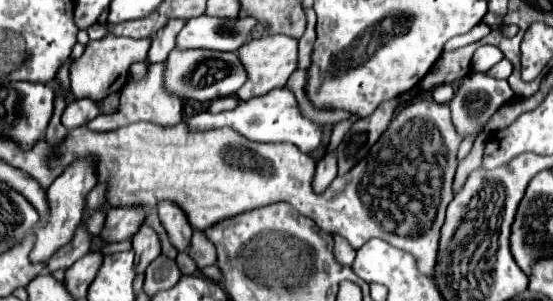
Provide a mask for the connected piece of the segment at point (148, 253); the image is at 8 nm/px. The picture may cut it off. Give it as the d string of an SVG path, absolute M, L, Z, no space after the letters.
M142 226L134 238L132 238L132 248L136 254L136 272L144 272L146 266L162 252L160 250L160 238L150 226Z

